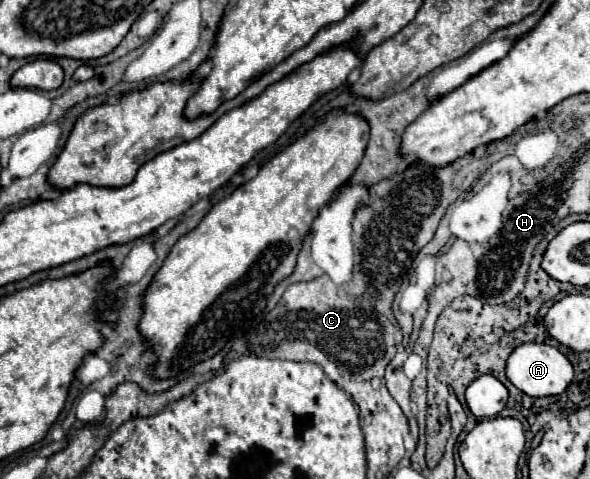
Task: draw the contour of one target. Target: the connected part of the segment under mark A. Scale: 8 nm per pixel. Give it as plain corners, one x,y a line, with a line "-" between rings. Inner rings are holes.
526,343
526,345
516,347
508,359
506,375
514,383
514,387
518,387
522,393
530,397
560,395
566,391
566,387
574,379
572,363
556,347
550,347
546,343

